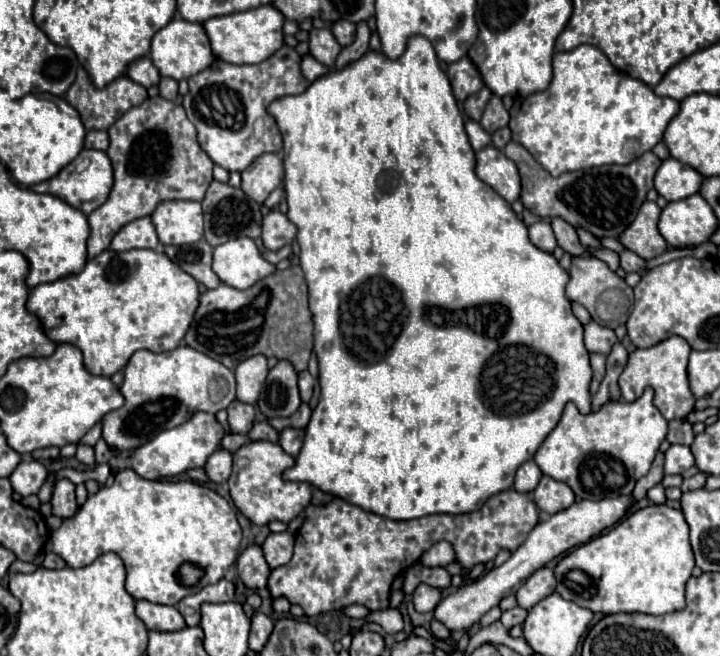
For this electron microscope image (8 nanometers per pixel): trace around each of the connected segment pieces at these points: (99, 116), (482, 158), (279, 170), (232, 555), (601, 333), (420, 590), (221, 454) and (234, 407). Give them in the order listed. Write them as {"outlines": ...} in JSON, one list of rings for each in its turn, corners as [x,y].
{"outlines":[[[[78,68],[76,82],[74,82],[74,84],[70,86],[70,90],[64,94],[64,100],[66,100],[70,106],[74,106],[74,108],[78,110],[80,120],[82,120],[82,124],[84,124],[86,130],[108,130],[108,128],[114,124],[114,120],[116,120],[118,116],[122,116],[122,114],[128,112],[130,108],[142,104],[146,98],[148,98],[146,88],[140,86],[140,84],[136,84],[136,82],[132,82],[128,76],[120,76],[120,78],[112,80],[108,86],[96,88],[96,86],[92,84],[92,80],[88,78],[88,74],[86,74],[84,68]]],[[[492,144],[476,152],[476,176],[490,184],[508,204],[520,196],[520,176],[512,160]]],[[[268,152],[268,154],[258,156],[258,160],[254,160],[254,164],[246,168],[246,172],[242,172],[240,188],[254,202],[264,204],[268,194],[282,184],[282,176],[284,176],[282,158],[278,154]]],[[[128,468],[128,470],[120,470],[120,472],[116,474],[114,484],[102,486],[96,494],[88,496],[88,500],[78,508],[78,512],[76,512],[72,518],[62,520],[60,528],[50,534],[50,538],[48,538],[48,542],[46,542],[44,548],[46,548],[48,552],[58,554],[58,556],[60,556],[68,566],[72,566],[72,568],[88,566],[88,564],[92,564],[100,554],[114,552],[114,554],[118,554],[118,556],[122,558],[122,562],[124,562],[124,568],[126,568],[126,592],[128,592],[134,600],[148,600],[148,602],[154,602],[154,604],[170,604],[170,606],[174,606],[174,604],[178,604],[178,600],[182,600],[184,596],[200,592],[206,584],[216,584],[218,580],[222,580],[224,574],[226,574],[226,570],[234,564],[234,560],[236,560],[236,556],[238,556],[240,540],[242,540],[242,528],[240,528],[240,524],[238,524],[238,520],[236,520],[234,510],[232,510],[230,504],[228,504],[220,494],[216,494],[214,490],[210,490],[210,488],[198,484],[198,482],[190,482],[190,480],[178,480],[178,482],[146,480],[146,478],[138,476],[134,470]]],[[[588,322],[588,324],[584,324],[584,344],[586,344],[588,352],[608,354],[614,342],[616,342],[614,330],[604,328],[604,326],[596,324],[596,322]]],[[[420,584],[414,590],[414,608],[418,612],[432,612],[440,600],[442,600],[440,588],[430,588],[428,584]]],[[[218,450],[218,452],[214,452],[214,454],[206,460],[206,466],[204,466],[206,476],[208,476],[212,482],[216,482],[216,484],[228,480],[230,470],[232,470],[232,454],[230,454],[228,450]]],[[[234,400],[234,404],[230,404],[230,408],[226,412],[228,412],[228,424],[230,424],[232,432],[246,434],[252,428],[254,414],[256,414],[254,406],[242,404],[240,400]]]]}

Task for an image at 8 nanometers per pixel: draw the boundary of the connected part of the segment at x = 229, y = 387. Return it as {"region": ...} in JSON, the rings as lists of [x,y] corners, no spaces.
{"region":[[[180,344],[172,352],[160,352],[160,354],[154,354],[150,350],[134,352],[124,368],[124,380],[118,390],[126,402],[122,408],[112,410],[102,418],[102,438],[106,440],[108,446],[130,452],[130,450],[146,444],[146,440],[154,440],[154,436],[158,436],[158,432],[184,424],[186,420],[190,420],[190,416],[194,416],[194,412],[216,414],[218,410],[226,410],[228,404],[236,398],[236,380],[234,380],[234,372],[230,368],[226,368],[224,364],[220,364],[218,360],[214,360],[202,352],[196,352],[190,346]]]}

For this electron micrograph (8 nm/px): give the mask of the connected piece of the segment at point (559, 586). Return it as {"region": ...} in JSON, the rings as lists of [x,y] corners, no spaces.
{"region":[[[650,504],[622,518],[608,532],[580,544],[570,550],[554,568],[556,592],[564,600],[572,600],[582,608],[590,608],[594,614],[616,612],[642,612],[642,614],[668,614],[684,608],[684,584],[694,568],[694,554],[688,542],[688,524],[680,510]]]}

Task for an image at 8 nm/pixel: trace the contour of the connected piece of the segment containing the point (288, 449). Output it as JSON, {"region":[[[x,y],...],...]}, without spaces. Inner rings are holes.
{"region":[[[288,426],[288,428],[284,428],[284,430],[280,432],[278,444],[284,448],[286,454],[290,454],[290,456],[296,458],[298,452],[300,452],[300,448],[302,448],[302,440],[304,440],[304,430],[302,430],[302,428],[292,428],[292,426]]]}

